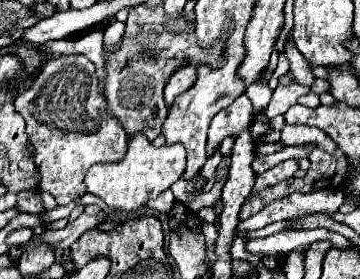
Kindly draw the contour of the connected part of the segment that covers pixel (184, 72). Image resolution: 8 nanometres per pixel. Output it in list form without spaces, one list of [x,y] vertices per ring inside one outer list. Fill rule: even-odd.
[[[184,64],[180,66],[178,70],[172,72],[172,76],[168,78],[166,82],[166,88],[164,88],[164,98],[166,98],[166,104],[170,106],[172,100],[182,94],[182,90],[188,90],[192,84],[194,84],[194,78],[196,78],[196,68],[192,64]]]

